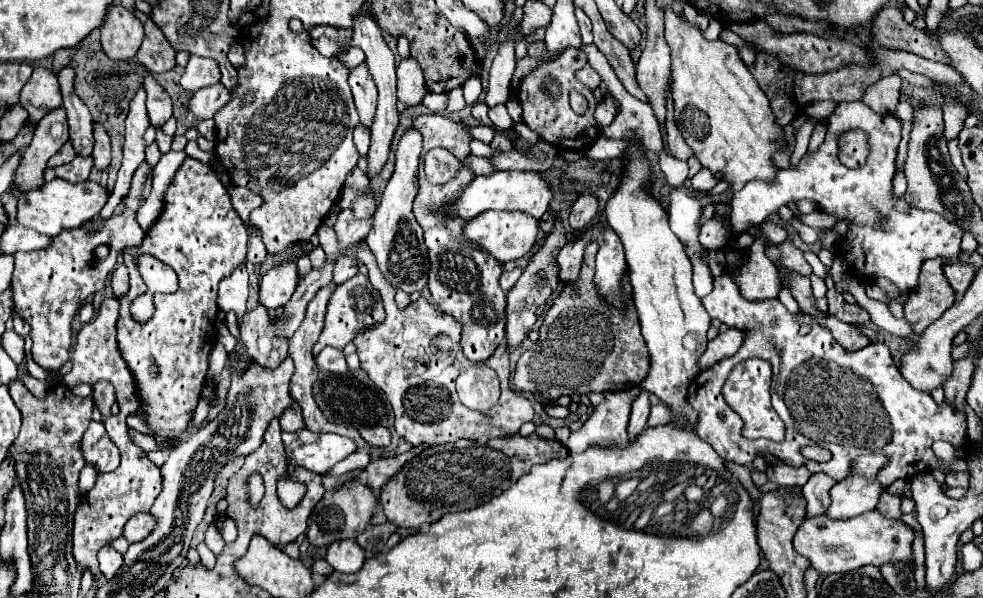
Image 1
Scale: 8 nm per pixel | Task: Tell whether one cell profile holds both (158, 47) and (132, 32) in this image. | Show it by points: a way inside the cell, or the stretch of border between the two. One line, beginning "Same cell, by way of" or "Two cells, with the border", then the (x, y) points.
Two cells, with the border (134, 13), (134, 16), (142, 23), (145, 32), (144, 41), (135, 59)

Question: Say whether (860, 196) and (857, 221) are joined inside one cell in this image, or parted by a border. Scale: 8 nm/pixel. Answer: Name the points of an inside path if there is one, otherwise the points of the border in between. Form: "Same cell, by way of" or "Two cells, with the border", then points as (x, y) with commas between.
Same cell, by way of (865, 210)

